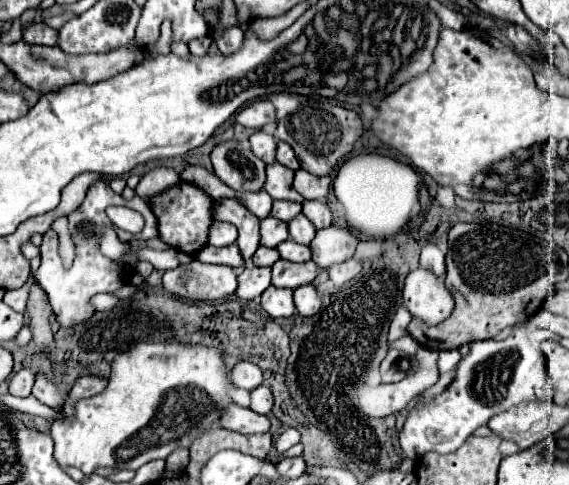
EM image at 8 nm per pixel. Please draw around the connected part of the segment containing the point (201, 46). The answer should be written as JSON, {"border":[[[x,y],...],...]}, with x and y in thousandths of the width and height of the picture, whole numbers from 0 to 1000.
{"border":[[[360,72],[360,76],[350,76],[350,80],[336,80],[329,93],[332,93],[332,105],[336,105],[339,113],[357,118],[357,113],[364,109],[371,85],[374,85],[374,76],[371,76],[371,72]]]}

